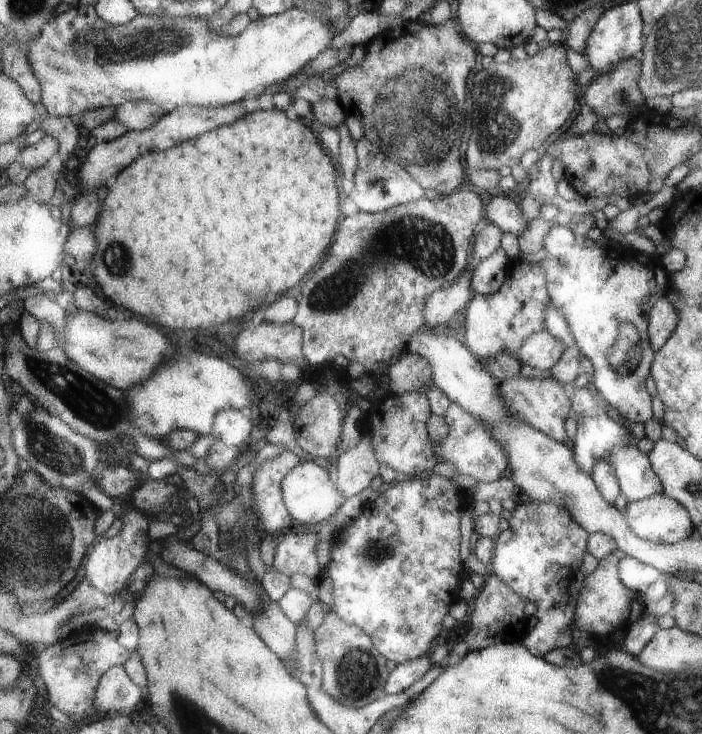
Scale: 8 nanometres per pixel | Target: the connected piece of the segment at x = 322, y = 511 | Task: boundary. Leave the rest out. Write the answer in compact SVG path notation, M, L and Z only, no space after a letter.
M303 461L285 476L285 480L281 484L283 502L297 523L315 527L339 512L341 504L344 503L343 494L339 492L339 488L335 484L334 475L329 474L330 472L327 472L323 464L320 465L315 461Z

